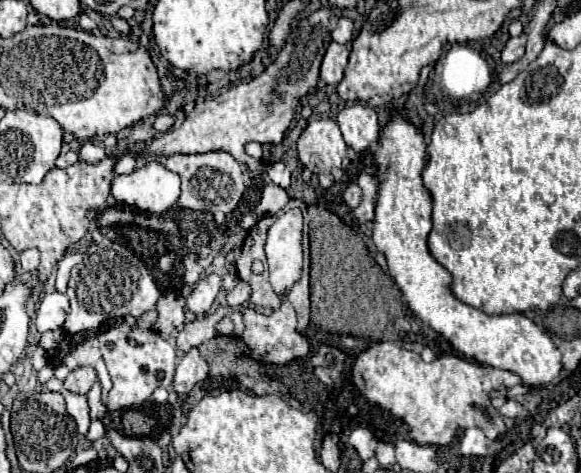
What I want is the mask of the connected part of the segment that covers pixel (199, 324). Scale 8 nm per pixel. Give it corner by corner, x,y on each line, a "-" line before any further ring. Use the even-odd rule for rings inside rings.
218,309
216,313
206,315
204,319
194,319
192,323
186,323
184,329
178,333
178,339
176,339
178,349
188,351
190,347
200,347
202,343
210,341
212,335
216,335
216,331
214,331
216,321
224,315
228,315
226,309

